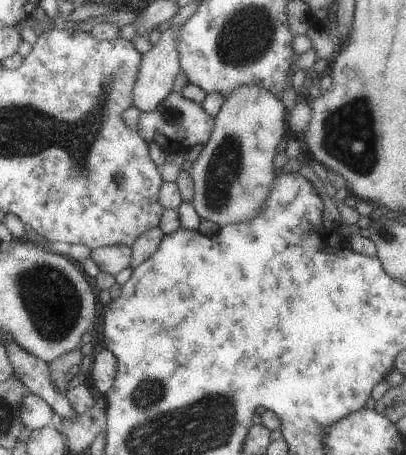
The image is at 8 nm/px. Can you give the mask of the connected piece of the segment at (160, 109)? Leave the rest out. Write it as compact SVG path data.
M172 91L157 108L149 112L141 111L135 130L148 144L157 144L166 154L185 152L193 146L204 146L209 142L215 126L215 118L209 116L199 101L187 100Z

